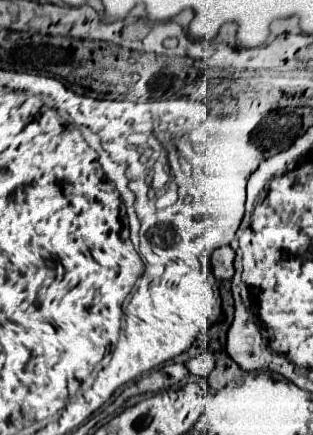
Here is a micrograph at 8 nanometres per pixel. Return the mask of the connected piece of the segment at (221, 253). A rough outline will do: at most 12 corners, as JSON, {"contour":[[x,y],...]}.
{"contour":[[234,250],[212,252],[210,266],[218,280],[232,280]]}

